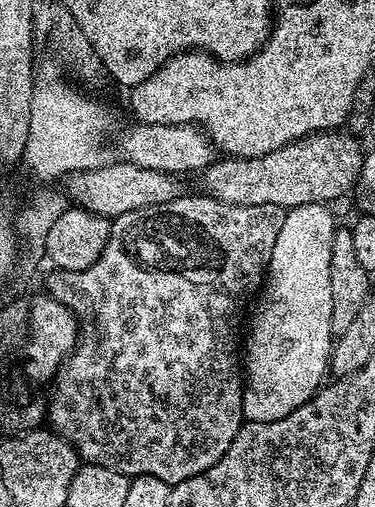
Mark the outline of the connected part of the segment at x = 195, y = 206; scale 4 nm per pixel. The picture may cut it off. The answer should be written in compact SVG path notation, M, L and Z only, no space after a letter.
M186 193L163 205L151 205L147 209L135 209L131 213L116 216L99 261L82 271L58 270L55 277L57 292L63 295L65 302L73 303L79 317L79 342L75 358L61 375L60 396L47 403L48 426L72 443L82 460L116 467L130 477L154 475L170 485L211 469L211 465L215 465L215 461L227 453L231 441L243 425L241 410L245 388L237 330L241 327L241 314L249 303L249 294L252 291L260 292L266 282L271 249L275 249L275 237L279 237L279 229L283 229L286 212L286 208L279 205L231 205L204 193L196 194Z

